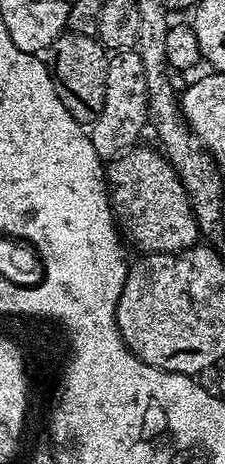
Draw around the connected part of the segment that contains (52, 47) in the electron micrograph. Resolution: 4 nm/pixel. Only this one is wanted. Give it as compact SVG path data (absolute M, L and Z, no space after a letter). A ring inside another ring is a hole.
M66 31L49 44L47 64L49 74L52 75L55 83L55 95L59 95L63 107L67 107L67 111L71 111L71 115L76 121L93 122L103 111L107 67L109 66L105 46L96 37Z

